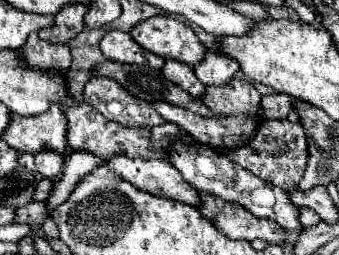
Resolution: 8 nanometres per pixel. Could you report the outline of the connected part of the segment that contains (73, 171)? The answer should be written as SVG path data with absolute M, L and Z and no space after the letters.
M71 153L63 165L63 177L59 183L55 183L55 189L51 191L51 197L47 199L47 207L55 209L59 207L63 201L67 201L67 197L73 193L73 189L77 187L77 183L91 171L95 171L97 167L105 165L103 159L91 155L91 153Z

